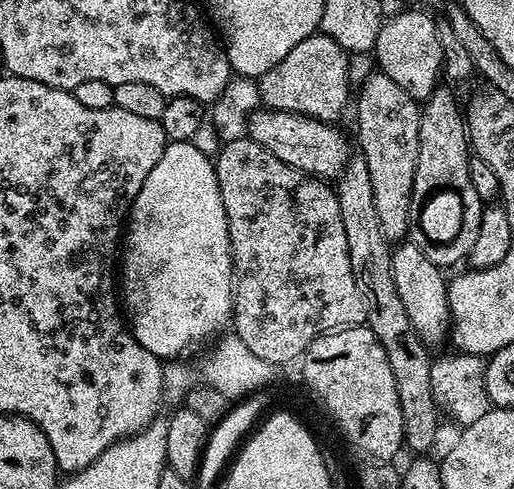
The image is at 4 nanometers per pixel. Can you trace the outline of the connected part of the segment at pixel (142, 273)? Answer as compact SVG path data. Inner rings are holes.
M173 140L166 145L162 158L158 158L154 170L146 174L142 190L138 190L128 209L126 231L122 236L118 288L130 321L130 331L150 354L161 358L180 358L187 348L203 340L211 341L227 329L224 327L232 324L234 277L226 206L222 206L222 190L218 190L213 157L207 156L198 145L191 140Z

